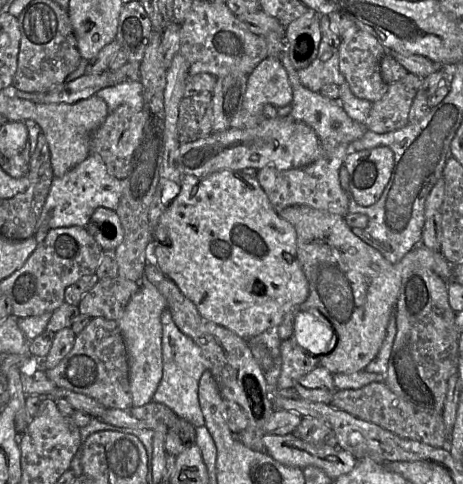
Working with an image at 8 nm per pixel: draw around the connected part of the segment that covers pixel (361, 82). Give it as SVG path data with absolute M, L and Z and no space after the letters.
M358 29L350 39L341 39L338 47L339 70L352 93L371 103L388 91L380 70L386 49L372 34Z

